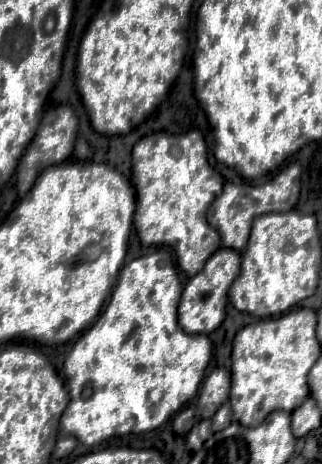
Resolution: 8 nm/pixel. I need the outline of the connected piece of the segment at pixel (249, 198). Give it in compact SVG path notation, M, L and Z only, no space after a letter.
M296 162L260 186L254 186L254 184L236 186L232 182L224 184L224 192L208 208L208 224L220 232L222 246L232 250L242 250L248 242L254 216L266 214L266 212L292 210L298 202L298 178L300 178L300 164Z

